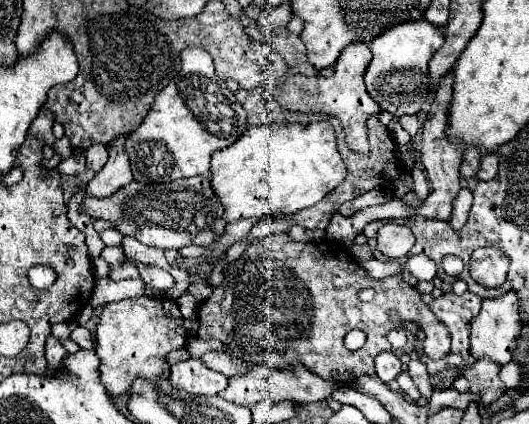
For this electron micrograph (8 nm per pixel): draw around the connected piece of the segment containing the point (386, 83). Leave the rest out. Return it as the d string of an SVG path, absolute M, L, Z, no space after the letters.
M426 18L412 24L398 24L376 40L372 40L372 62L366 70L364 82L372 100L392 116L418 114L428 100L428 62L434 52L444 44L444 32L432 26Z

